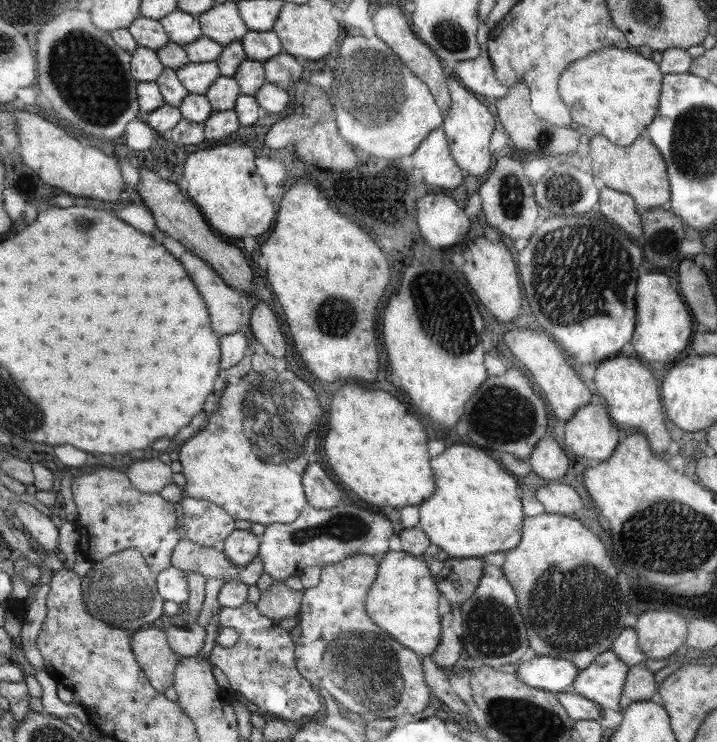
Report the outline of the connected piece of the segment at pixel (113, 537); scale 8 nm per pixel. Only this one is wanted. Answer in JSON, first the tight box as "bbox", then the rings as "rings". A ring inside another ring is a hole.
{"bbox":[71,470,178,572],"rings":[[[96,470],[72,479],[71,490],[78,511],[79,552],[92,562],[128,548],[136,548],[154,572],[173,566],[173,550],[178,543],[176,510],[159,493],[143,493],[133,486],[127,474],[116,470]]]}

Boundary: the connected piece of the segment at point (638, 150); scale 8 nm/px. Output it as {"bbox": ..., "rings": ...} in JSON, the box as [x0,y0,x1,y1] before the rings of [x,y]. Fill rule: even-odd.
{"bbox":[589,134,672,213],"rings":[[[593,134],[589,147],[595,176],[598,176],[604,186],[632,196],[638,213],[646,213],[656,207],[667,207],[672,198],[668,165],[660,149],[646,135],[638,138],[637,142],[623,147],[614,144],[604,135]]]}

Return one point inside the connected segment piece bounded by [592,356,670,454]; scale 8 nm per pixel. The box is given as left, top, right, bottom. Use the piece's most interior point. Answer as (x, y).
(630, 392)

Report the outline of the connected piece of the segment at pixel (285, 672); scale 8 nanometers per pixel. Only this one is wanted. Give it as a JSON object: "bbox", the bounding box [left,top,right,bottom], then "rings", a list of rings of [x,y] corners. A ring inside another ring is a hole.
{"bbox":[208,602,322,720],"rings":[[[246,602],[238,608],[219,609],[219,630],[230,626],[239,634],[238,641],[230,647],[222,647],[217,642],[208,657],[211,664],[220,668],[230,681],[231,691],[236,696],[253,702],[260,712],[281,720],[302,720],[312,718],[322,708],[320,696],[312,690],[310,681],[305,680],[300,670],[296,670],[294,642],[290,632],[278,622],[264,616],[257,604]]]}

